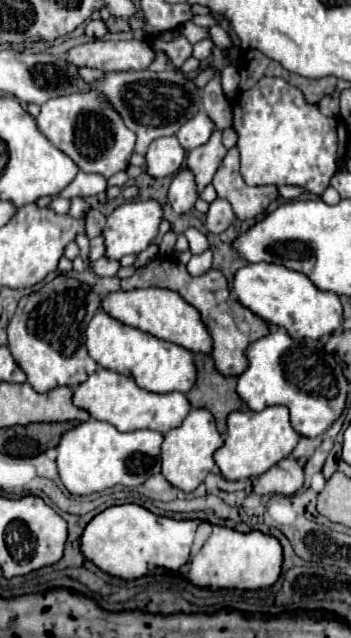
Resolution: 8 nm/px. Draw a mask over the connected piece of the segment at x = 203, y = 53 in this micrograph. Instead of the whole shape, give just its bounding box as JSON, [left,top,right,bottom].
[194,38,212,62]

